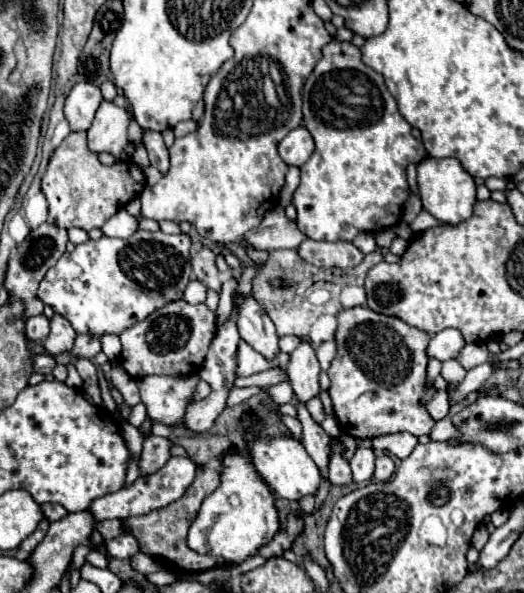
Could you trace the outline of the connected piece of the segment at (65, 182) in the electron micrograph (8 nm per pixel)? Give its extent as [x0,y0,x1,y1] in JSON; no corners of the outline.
[41,131,145,231]

